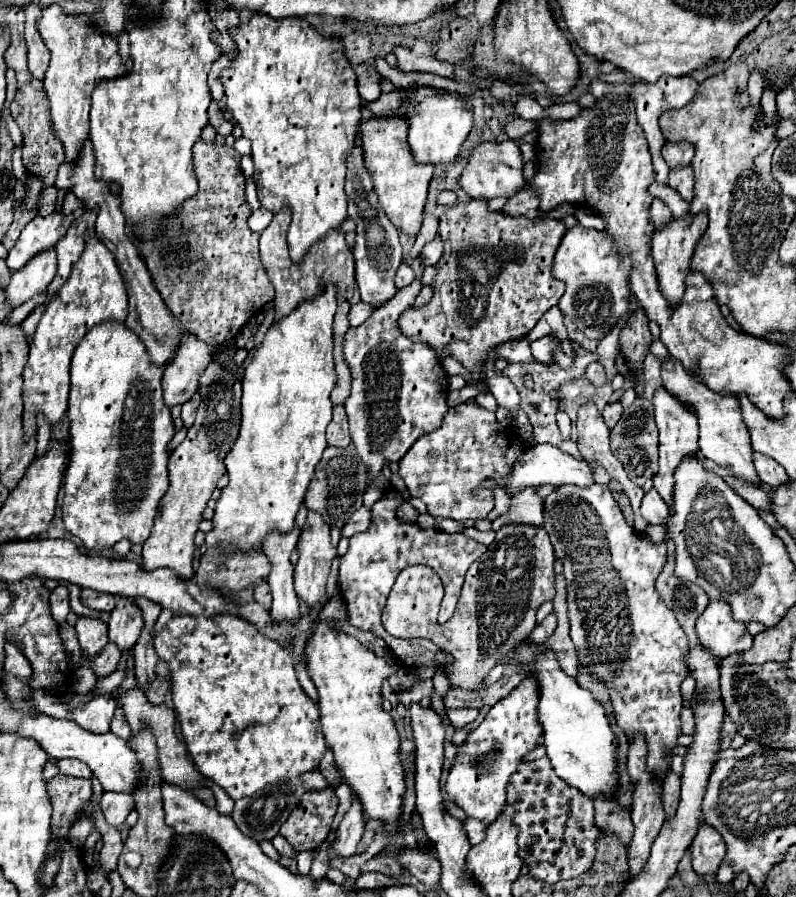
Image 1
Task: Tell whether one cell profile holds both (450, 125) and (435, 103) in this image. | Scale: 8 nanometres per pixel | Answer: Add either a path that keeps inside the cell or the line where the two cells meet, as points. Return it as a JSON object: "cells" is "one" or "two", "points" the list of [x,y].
{"cells":"one","points":[[445,118]]}

